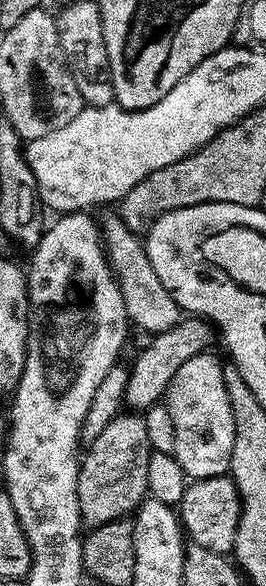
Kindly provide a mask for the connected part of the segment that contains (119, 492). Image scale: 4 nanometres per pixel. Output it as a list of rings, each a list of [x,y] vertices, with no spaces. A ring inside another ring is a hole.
[[[132,411],[121,412],[110,423],[106,423],[106,431],[98,435],[87,446],[80,462],[80,474],[76,490],[78,491],[78,503],[80,504],[81,520],[85,526],[96,528],[108,524],[114,520],[127,518],[129,514],[140,508],[140,502],[145,500],[149,492],[147,485],[147,467],[153,448],[147,437],[147,423],[143,416]]]

